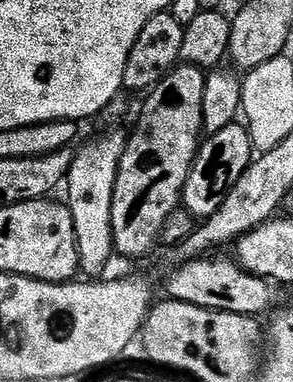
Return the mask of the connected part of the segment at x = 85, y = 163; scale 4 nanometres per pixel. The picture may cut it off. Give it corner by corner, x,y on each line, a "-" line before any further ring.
110,130
94,137
73,153
72,166
64,181
64,200
72,214
73,229
76,230
79,271
92,282
105,277
110,258
114,256
111,238
112,194
119,159
126,149
127,139
127,133
120,130

